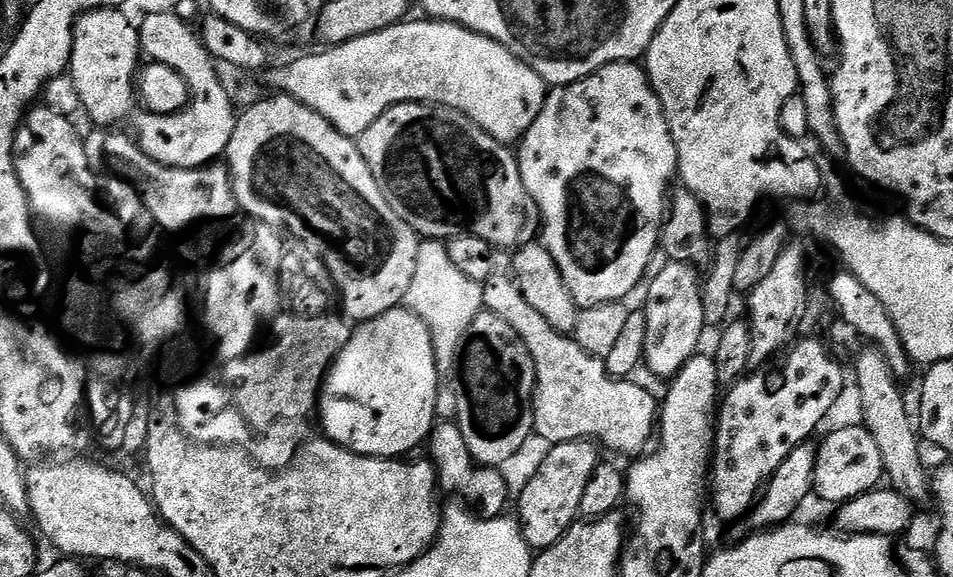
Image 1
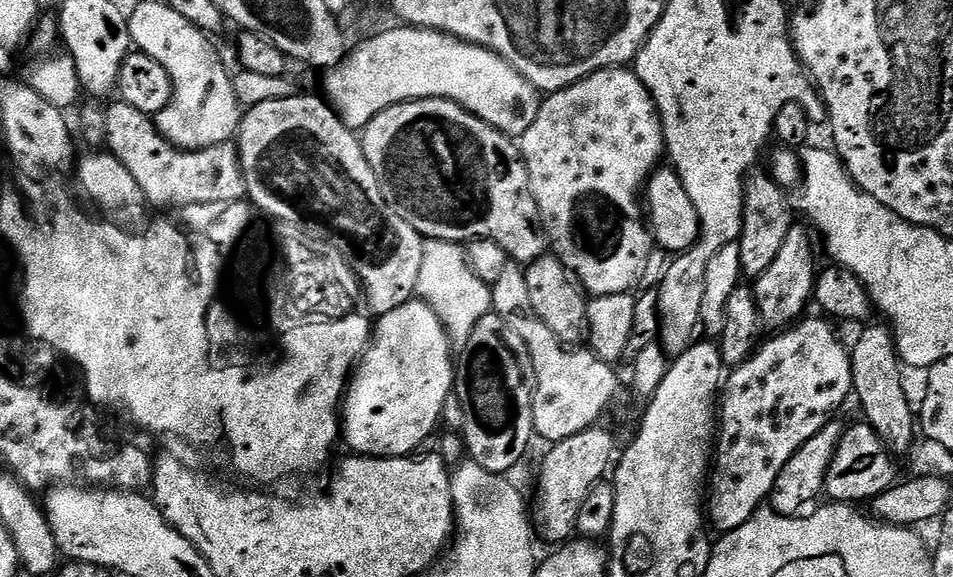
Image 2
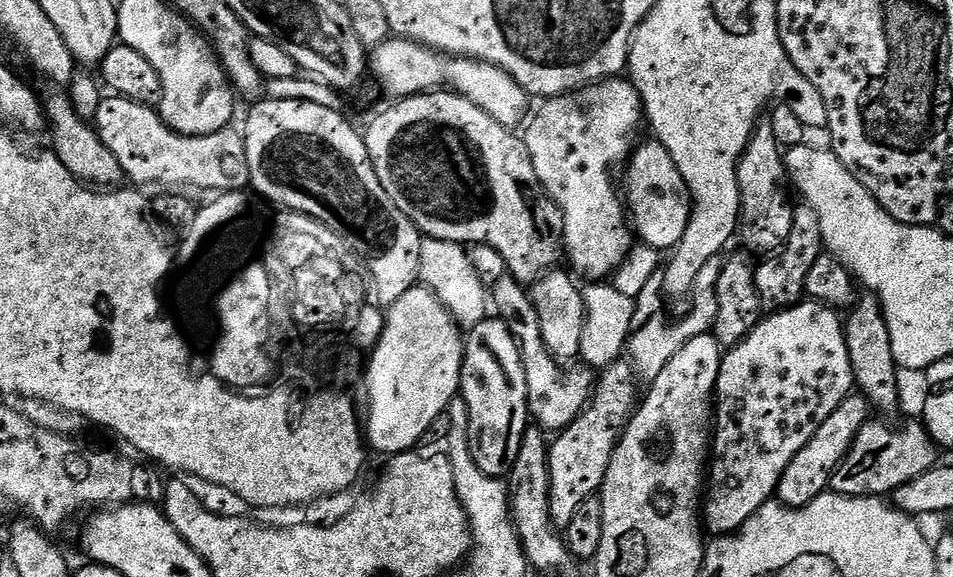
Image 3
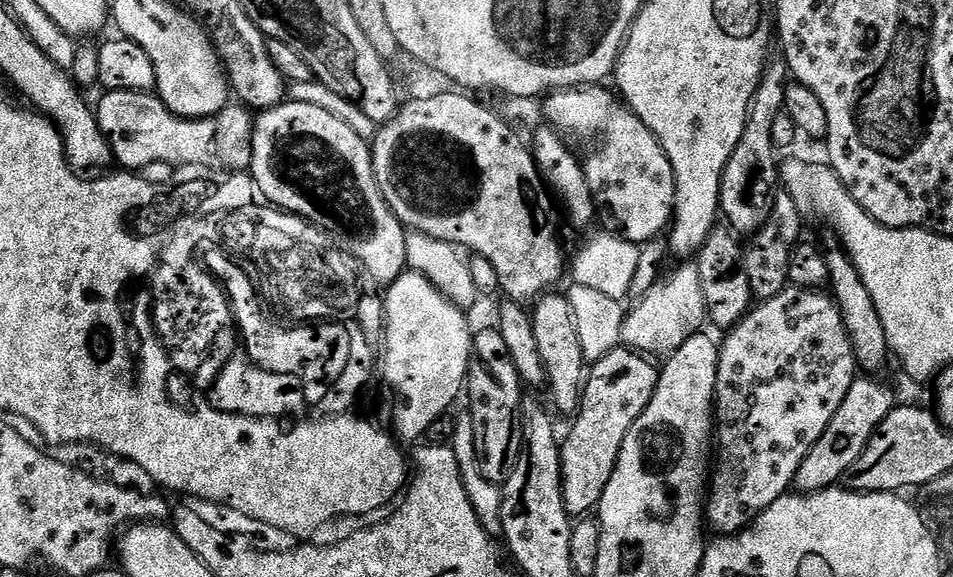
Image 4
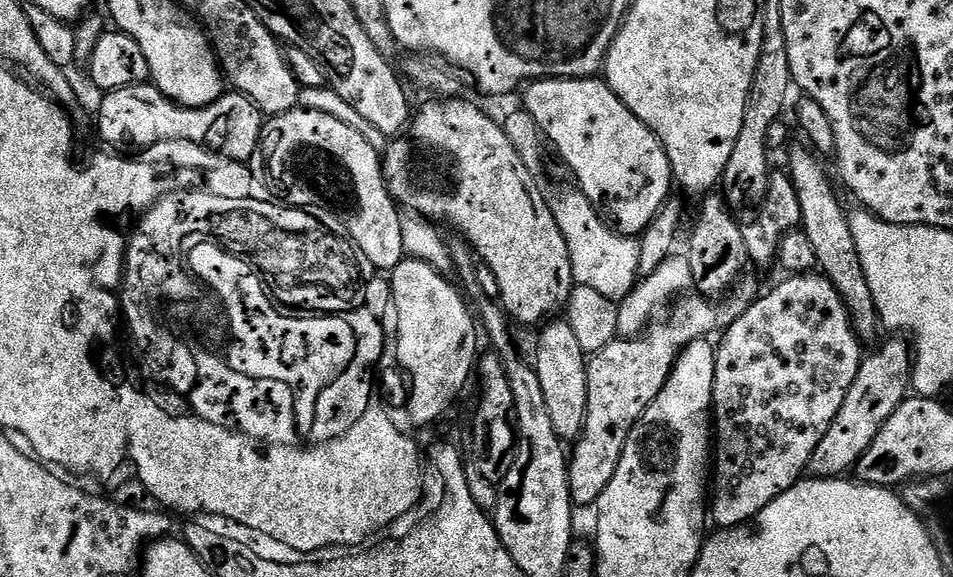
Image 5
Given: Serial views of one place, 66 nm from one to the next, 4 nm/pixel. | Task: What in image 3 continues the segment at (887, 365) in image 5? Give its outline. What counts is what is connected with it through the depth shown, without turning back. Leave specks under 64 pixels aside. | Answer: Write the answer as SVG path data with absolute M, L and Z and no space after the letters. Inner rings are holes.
M849 394L845 400L818 426L818 434L810 438L810 442L798 454L794 454L794 462L786 468L786 474L780 479L778 489L779 503L784 504L787 508L804 508L814 498L823 496L829 491L832 476L836 473L836 467L844 461L844 456L850 450L854 438L862 430L862 426L868 423L870 419L870 405L865 396L859 394Z

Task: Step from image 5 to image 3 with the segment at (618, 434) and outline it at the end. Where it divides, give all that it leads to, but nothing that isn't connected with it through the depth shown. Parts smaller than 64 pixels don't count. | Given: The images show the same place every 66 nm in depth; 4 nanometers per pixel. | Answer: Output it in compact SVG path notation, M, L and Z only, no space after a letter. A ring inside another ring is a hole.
M617 362L603 369L594 384L594 395L575 421L551 441L548 449L550 474L550 518L557 529L570 526L570 518L584 500L597 495L604 486L606 470L616 449L618 434L623 432L638 407L636 369L628 362Z

